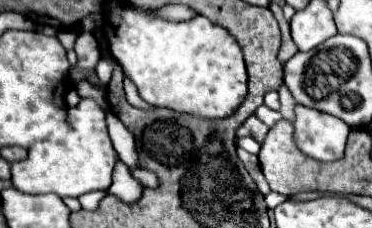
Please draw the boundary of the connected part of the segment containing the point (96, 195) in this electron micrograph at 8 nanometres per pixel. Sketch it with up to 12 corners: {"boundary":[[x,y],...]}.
{"boundary":[[107,190],[79,196],[85,210],[95,210],[107,196]]}

